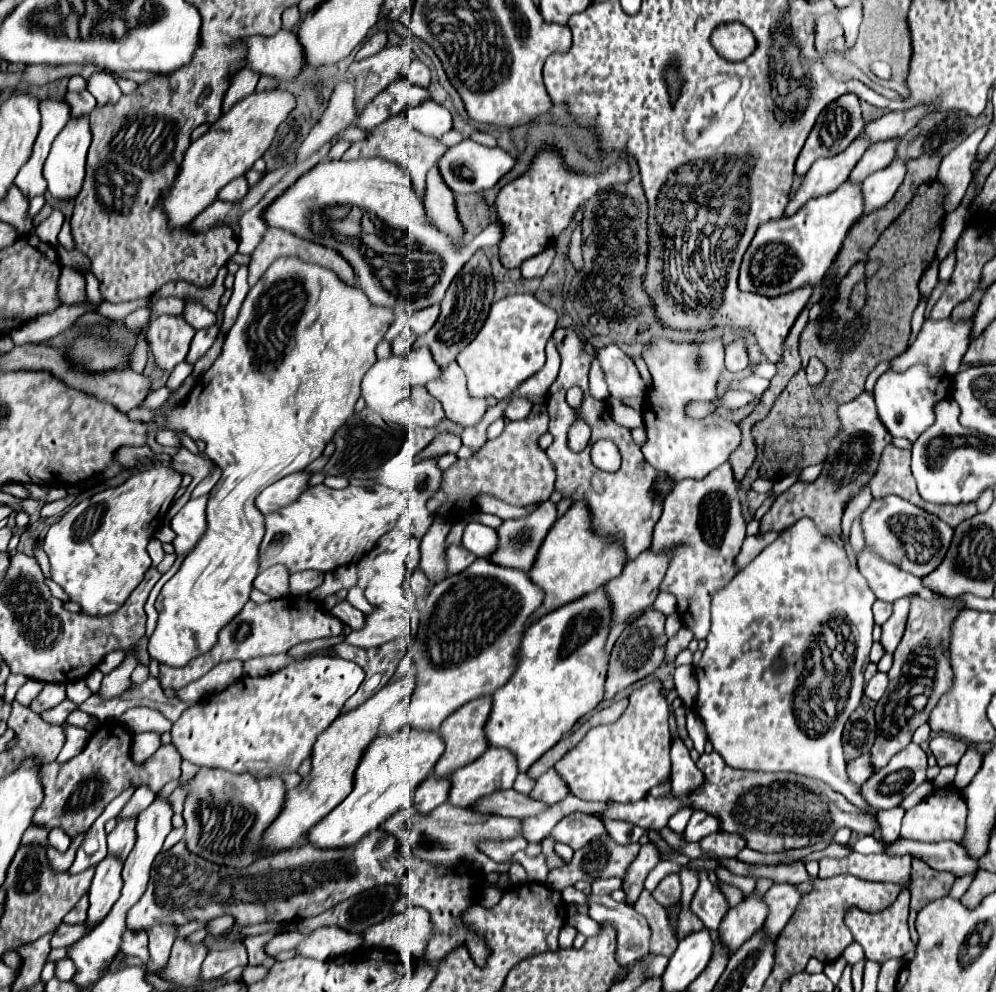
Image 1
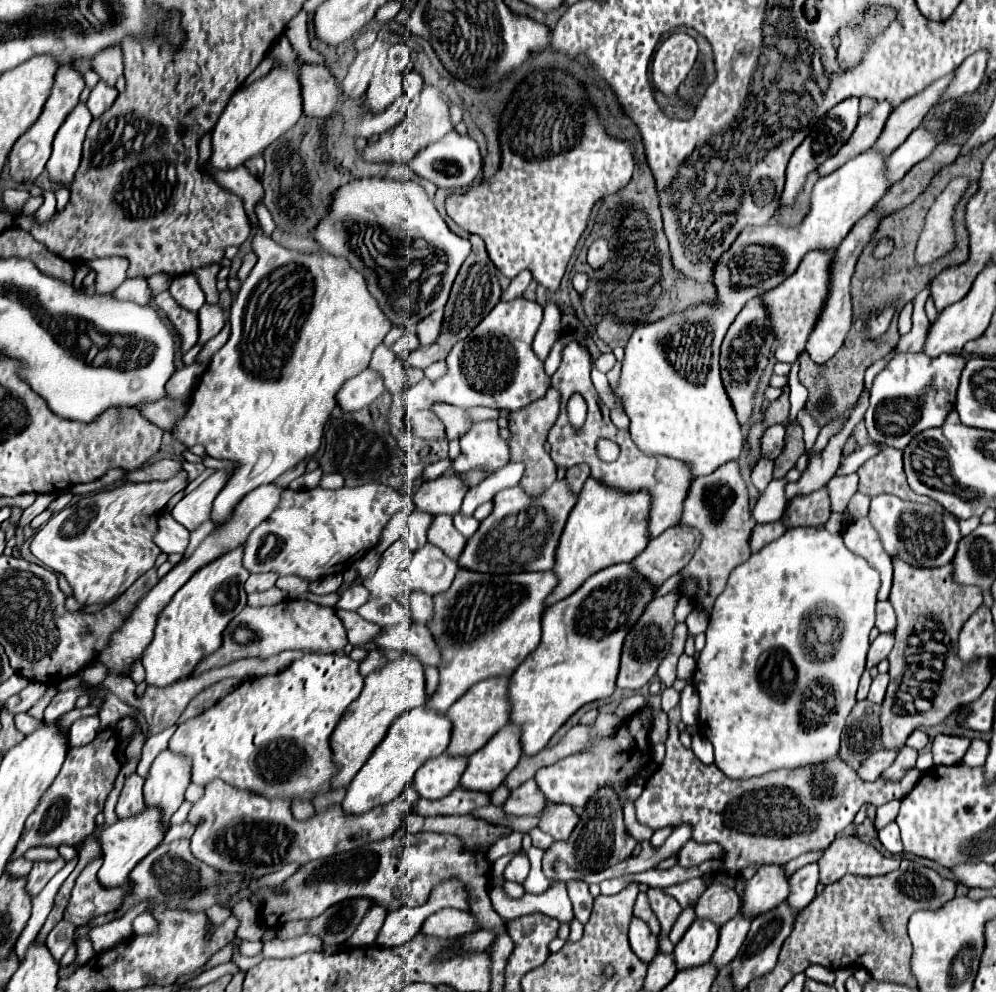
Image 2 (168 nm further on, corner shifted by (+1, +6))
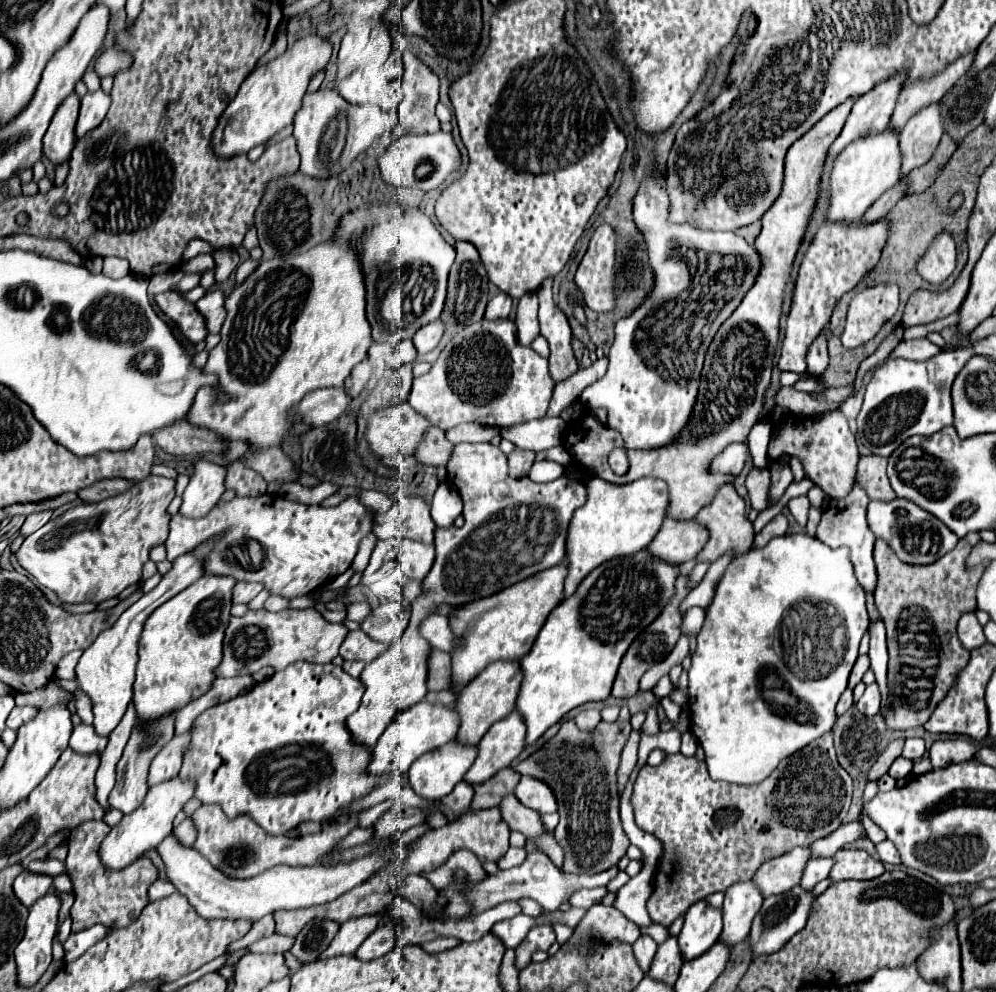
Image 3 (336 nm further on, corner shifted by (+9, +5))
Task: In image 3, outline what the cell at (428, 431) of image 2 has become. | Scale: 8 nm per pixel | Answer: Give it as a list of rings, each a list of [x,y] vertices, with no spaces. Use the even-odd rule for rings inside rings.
[[[430,427],[430,431],[426,431],[426,439],[422,439],[422,447],[418,447],[416,459],[430,467],[446,467],[452,451],[454,445],[444,437],[444,431]]]

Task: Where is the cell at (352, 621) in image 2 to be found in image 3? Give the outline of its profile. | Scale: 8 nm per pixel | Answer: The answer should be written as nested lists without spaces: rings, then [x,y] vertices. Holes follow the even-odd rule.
[[[362,629],[358,631],[350,631],[346,641],[340,647],[340,657],[344,661],[362,661],[362,663],[370,663],[372,659],[376,659],[378,655],[382,655],[388,647],[382,643],[374,643]]]

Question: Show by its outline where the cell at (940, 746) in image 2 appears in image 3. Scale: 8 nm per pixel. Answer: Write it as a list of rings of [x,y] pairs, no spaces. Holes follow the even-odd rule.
[[[964,739],[936,741],[930,749],[930,761],[932,761],[934,769],[942,769],[952,763],[962,763],[962,761],[974,759],[978,749],[980,749],[978,743],[970,743]]]

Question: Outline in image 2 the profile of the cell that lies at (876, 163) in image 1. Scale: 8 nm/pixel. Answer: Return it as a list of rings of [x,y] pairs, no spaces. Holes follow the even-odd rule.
[[[952,74],[936,80],[926,90],[922,90],[908,102],[902,102],[902,106],[894,108],[894,112],[888,116],[886,126],[884,126],[880,138],[876,140],[876,144],[872,146],[872,150],[882,156],[890,156],[894,152],[894,148],[898,148],[910,136],[910,132],[920,126],[922,118],[930,112],[930,108],[942,96],[944,88],[950,84],[950,78],[952,78]]]

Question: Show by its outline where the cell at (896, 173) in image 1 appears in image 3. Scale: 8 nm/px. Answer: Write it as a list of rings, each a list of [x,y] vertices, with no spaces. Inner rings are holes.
[[[932,103],[922,107],[900,131],[900,147],[904,153],[902,173],[910,173],[916,167],[922,167],[934,155],[942,127],[942,103]]]

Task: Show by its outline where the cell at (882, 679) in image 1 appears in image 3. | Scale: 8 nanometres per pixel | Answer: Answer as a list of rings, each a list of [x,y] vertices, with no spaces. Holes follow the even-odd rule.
[[[872,683],[872,685],[866,687],[866,691],[864,691],[862,699],[856,703],[856,707],[866,717],[876,715],[880,711],[880,695],[878,695],[878,685],[876,683]]]

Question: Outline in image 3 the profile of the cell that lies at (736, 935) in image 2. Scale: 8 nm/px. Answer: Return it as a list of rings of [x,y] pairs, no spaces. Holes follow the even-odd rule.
[[[752,881],[734,883],[732,887],[728,887],[726,899],[722,905],[724,929],[720,939],[730,947],[736,943],[742,943],[742,939],[746,939],[750,933],[752,919],[760,911],[762,901],[764,901],[762,893]]]

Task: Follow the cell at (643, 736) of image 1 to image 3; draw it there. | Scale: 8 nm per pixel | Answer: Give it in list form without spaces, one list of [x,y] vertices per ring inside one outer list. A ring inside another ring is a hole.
[[[520,777],[518,785],[514,789],[514,795],[524,807],[530,807],[538,813],[554,813],[556,811],[554,793],[544,783],[538,783],[538,779]]]

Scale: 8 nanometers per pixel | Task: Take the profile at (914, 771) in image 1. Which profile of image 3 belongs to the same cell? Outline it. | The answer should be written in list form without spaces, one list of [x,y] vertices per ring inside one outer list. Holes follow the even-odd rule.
[[[900,757],[898,761],[894,761],[894,763],[892,763],[892,767],[890,767],[888,775],[890,775],[892,779],[904,779],[904,777],[908,777],[908,775],[910,775],[910,771],[912,771],[912,761],[908,761],[908,759]]]

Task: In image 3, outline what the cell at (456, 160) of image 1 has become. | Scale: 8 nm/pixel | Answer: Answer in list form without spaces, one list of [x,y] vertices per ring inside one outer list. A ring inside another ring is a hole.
[[[428,133],[428,135],[406,135],[396,139],[390,147],[386,147],[380,155],[378,155],[378,167],[382,173],[382,179],[394,187],[416,187],[422,191],[434,191],[438,189],[438,185],[460,165],[460,153],[458,147],[454,145],[452,133]],[[420,163],[432,163],[434,171],[426,177],[426,179],[416,179],[414,171]]]

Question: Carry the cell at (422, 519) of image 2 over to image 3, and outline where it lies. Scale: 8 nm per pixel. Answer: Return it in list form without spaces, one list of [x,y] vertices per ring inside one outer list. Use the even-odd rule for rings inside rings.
[[[410,539],[402,541],[398,553],[398,565],[408,579],[422,581],[428,575],[432,563],[434,563],[434,545]]]

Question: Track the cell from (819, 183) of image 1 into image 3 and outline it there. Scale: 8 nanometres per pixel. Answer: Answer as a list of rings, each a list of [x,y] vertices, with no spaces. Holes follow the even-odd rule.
[[[898,73],[898,75],[878,83],[866,95],[858,97],[846,119],[846,125],[842,127],[838,139],[832,143],[828,155],[836,157],[842,151],[842,147],[846,147],[846,143],[852,143],[854,139],[858,139],[858,135],[884,131],[886,125],[890,123],[890,117],[892,117],[892,111],[894,111],[894,105],[902,91],[904,81],[906,81],[906,73],[902,73],[902,75]]]

